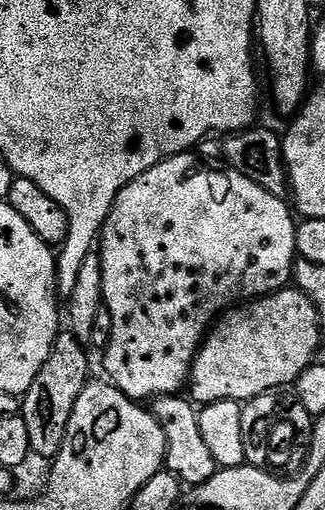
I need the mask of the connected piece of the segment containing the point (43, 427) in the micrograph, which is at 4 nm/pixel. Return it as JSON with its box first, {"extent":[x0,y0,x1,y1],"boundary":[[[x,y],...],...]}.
{"extent":[22,332,90,460],"boundary":[[[71,332],[57,334],[50,360],[42,364],[42,372],[38,372],[34,384],[30,384],[28,393],[23,395],[22,417],[26,420],[26,432],[30,432],[30,448],[35,457],[52,460],[62,448],[74,404],[78,404],[82,388],[90,381],[88,354],[84,350],[87,350],[85,343],[79,342]]]}

